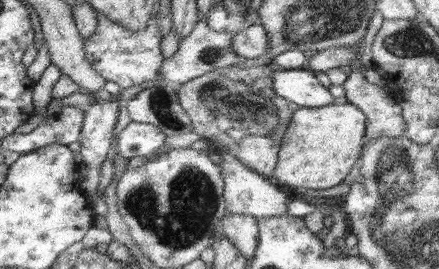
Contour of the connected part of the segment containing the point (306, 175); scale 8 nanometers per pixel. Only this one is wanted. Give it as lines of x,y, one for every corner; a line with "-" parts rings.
339,99
335,104
323,106
321,108
299,107
295,111
292,123
289,125
281,150
279,151
279,162
274,179
279,184
291,186
297,191
303,191
308,188
313,190
327,190
333,186
339,186
345,182
345,178
351,174
353,166
357,164
359,156
361,158
361,149
364,150
364,143
367,141
366,132
368,131
368,116
355,104
346,99

